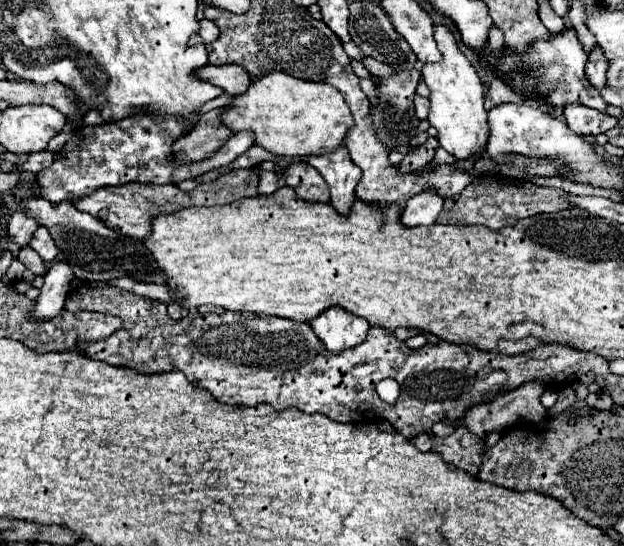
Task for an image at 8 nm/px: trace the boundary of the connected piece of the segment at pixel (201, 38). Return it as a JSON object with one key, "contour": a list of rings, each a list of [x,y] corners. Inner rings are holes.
{"contour":[[[203,18],[203,20],[201,20],[201,28],[199,28],[199,32],[193,36],[193,42],[209,44],[209,42],[213,42],[217,36],[219,36],[219,28],[215,26],[215,22]]]}

